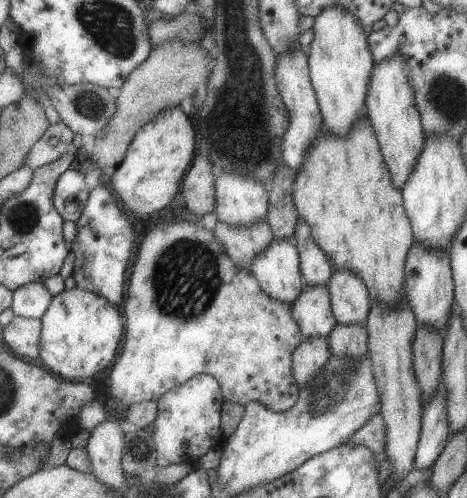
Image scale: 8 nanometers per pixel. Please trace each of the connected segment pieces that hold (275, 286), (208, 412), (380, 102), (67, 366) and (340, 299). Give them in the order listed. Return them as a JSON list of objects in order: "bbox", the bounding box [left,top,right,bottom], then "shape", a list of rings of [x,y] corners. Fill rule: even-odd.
[{"bbox":[249,238,306,305],"shape":[[[273,238],[261,254],[251,258],[249,268],[269,298],[289,305],[306,284],[301,276],[296,246],[287,238]]]},{"bbox":[150,373,224,468],"shape":[[[205,373],[195,374],[163,393],[156,400],[157,414],[150,434],[155,444],[156,464],[163,468],[179,462],[193,465],[208,450],[219,448],[224,437],[219,428],[219,412],[223,401],[218,382]]]},{"bbox":[364,52,425,189],"shape":[[[399,52],[381,62],[373,62],[373,72],[365,92],[364,109],[369,124],[375,130],[381,156],[391,176],[391,184],[400,189],[413,170],[415,160],[423,148],[425,136],[419,112],[415,107],[414,90],[407,82],[405,60]]]},{"bbox":[38,286,123,381],"shape":[[[74,286],[51,297],[40,318],[38,356],[41,364],[65,380],[82,381],[115,360],[117,344],[123,338],[121,312],[99,294]]]},{"bbox":[326,268,370,326],"shape":[[[332,268],[326,289],[336,324],[361,324],[364,326],[369,312],[370,298],[367,288],[351,270]]]}]

